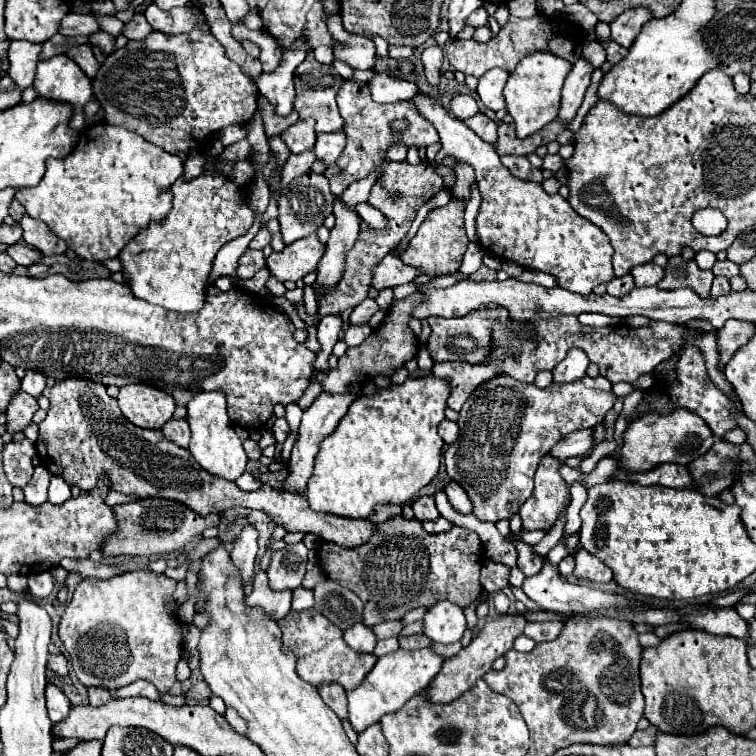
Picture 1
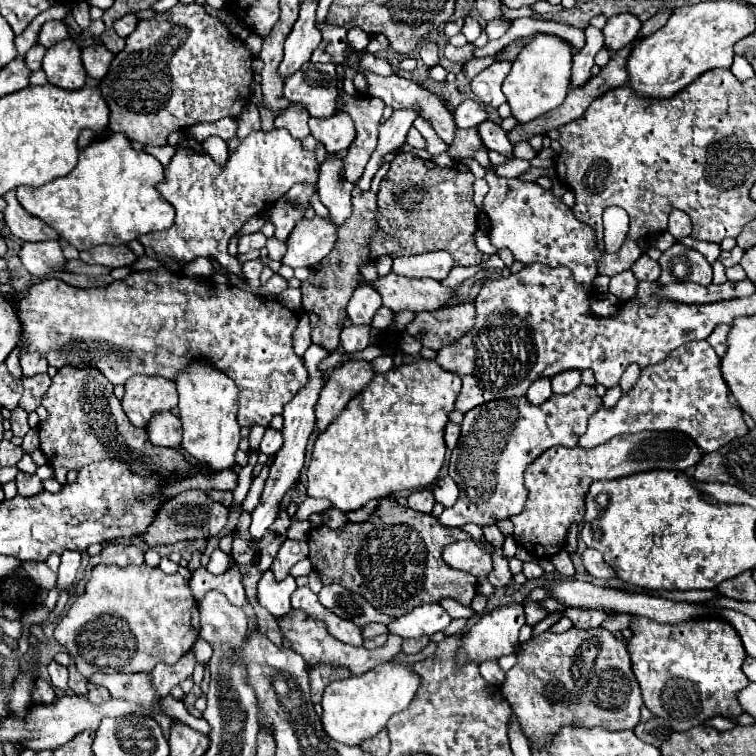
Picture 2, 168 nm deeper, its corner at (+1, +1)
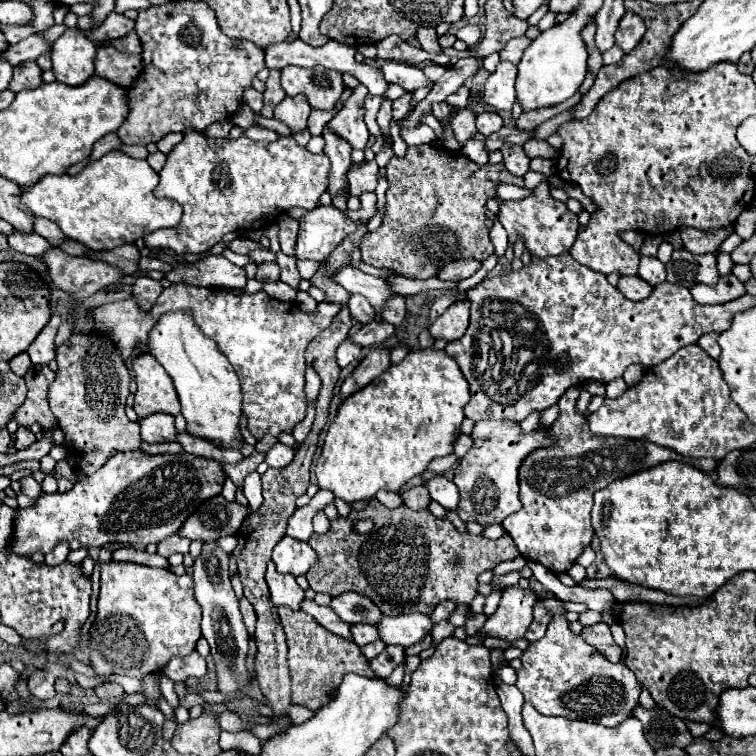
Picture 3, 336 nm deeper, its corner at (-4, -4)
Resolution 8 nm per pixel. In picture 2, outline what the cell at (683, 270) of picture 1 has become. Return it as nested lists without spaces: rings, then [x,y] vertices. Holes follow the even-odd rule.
[[[673,244],[667,248],[661,258],[661,276],[659,284],[665,286],[669,282],[695,282],[701,286],[711,284],[711,264],[705,260],[705,256],[697,250],[685,248],[683,244]]]

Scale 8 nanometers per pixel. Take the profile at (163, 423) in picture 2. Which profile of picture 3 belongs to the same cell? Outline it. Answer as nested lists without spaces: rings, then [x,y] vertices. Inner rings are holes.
[[[154,413],[142,421],[142,439],[146,443],[172,443],[178,439],[174,417],[168,413]]]

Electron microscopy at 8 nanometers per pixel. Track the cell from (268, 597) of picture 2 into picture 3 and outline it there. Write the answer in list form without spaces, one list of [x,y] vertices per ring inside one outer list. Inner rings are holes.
[[[268,565],[266,581],[270,587],[270,601],[274,607],[288,607],[292,611],[300,609],[300,601],[304,599],[304,589],[296,583],[292,575],[280,575],[276,565]]]

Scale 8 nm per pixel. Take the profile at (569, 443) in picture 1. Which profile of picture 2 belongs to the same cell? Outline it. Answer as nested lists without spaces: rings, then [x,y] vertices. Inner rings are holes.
[[[707,340],[685,342],[663,362],[643,368],[637,384],[625,392],[613,408],[599,406],[599,410],[589,418],[587,432],[579,438],[579,446],[593,448],[625,432],[677,430],[687,434],[703,450],[703,454],[711,454],[731,440],[745,436],[749,428],[741,410],[731,406],[727,398],[729,390],[721,376],[719,362],[719,356],[707,344]]]

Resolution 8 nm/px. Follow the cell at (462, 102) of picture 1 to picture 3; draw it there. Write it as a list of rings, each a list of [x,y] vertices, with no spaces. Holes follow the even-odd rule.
[[[488,111],[478,113],[476,115],[476,127],[478,127],[478,131],[482,135],[494,133],[494,131],[498,131],[502,127],[502,117],[498,113],[488,113]]]

